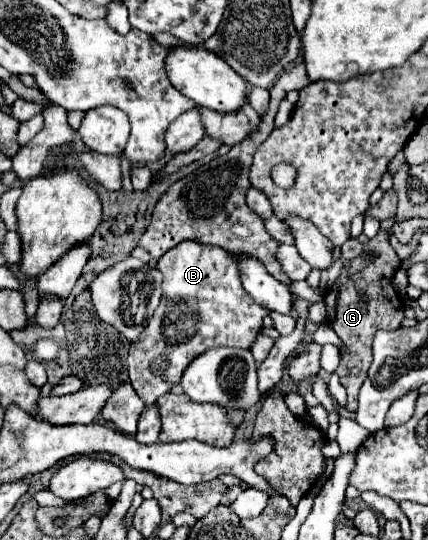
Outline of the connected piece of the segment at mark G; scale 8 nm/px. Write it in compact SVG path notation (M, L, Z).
M380 229L378 235L374 239L370 239L366 245L360 245L358 239L348 239L342 245L342 255L346 259L344 265L348 265L348 261L352 257L358 257L364 251L376 251L378 255L364 271L356 273L352 279L346 277L346 269L344 269L342 275L338 277L338 281L324 295L326 309L328 309L328 321L330 321L332 329L336 331L336 335L344 341L344 349L340 351L338 375L340 375L340 383L346 387L346 393L348 393L348 401L346 401L348 411L354 411L358 407L356 397L358 397L358 391L370 369L374 333L378 329L398 329L404 319L402 297L396 293L396 289L392 285L392 277L400 267L400 259L394 253L394 249L390 247L388 237L390 237L390 231Z

